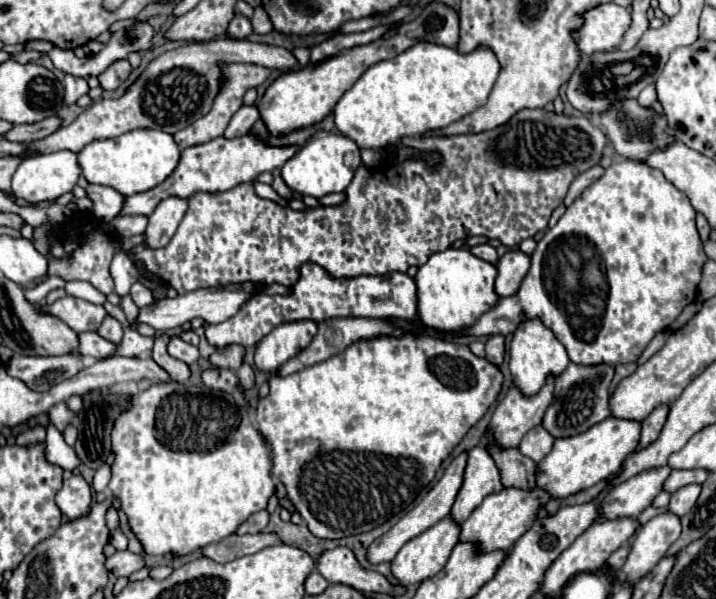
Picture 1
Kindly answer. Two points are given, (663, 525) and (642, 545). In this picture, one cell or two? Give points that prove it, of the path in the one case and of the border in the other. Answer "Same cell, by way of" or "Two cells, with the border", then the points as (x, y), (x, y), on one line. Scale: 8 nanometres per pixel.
Same cell, by way of (646, 540)

